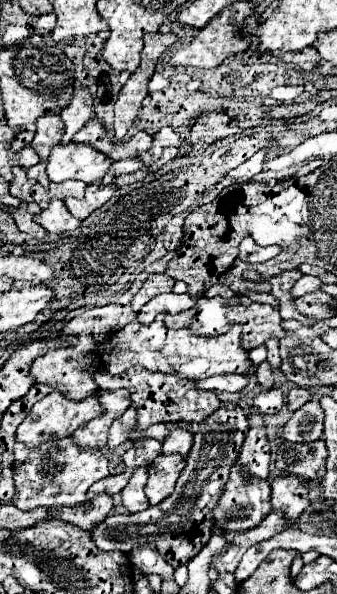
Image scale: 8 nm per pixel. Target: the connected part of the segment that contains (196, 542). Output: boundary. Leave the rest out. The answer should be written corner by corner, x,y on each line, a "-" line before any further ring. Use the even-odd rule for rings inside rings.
221,406
219,410
215,410
207,420
203,420
203,424
197,426
193,448
189,452
187,466
177,480
175,492
143,512
107,516
91,530
91,540
95,542
95,546
99,550
121,550
129,554
137,546
153,544
173,568
187,564
187,560
195,556
195,552
199,552
203,544
207,544
207,536
211,536
213,532
213,510
223,496
223,486
229,480
245,434
247,420
239,406

